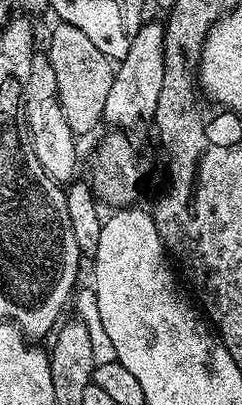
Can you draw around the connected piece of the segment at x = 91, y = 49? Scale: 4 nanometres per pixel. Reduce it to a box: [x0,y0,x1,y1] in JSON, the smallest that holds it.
[45,21,116,136]

